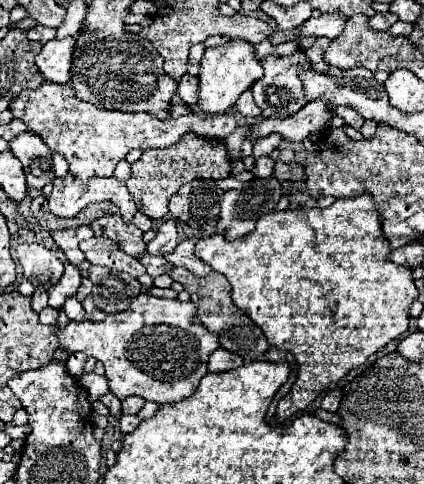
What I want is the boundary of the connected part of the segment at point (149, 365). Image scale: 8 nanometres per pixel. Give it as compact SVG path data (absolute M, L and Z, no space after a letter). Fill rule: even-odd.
M142 292L128 310L118 314L108 314L100 322L82 320L82 322L68 322L64 328L56 326L56 338L60 342L60 350L72 354L72 352L84 352L86 356L94 356L100 360L106 368L106 378L110 390L120 398L128 396L140 396L144 400L154 400L158 404L164 402L180 402L194 394L194 388L198 386L200 378L208 372L208 356L218 348L218 336L210 334L204 324L200 324L196 316L196 306L192 302L178 302L178 300L164 300L154 298L146 292Z

